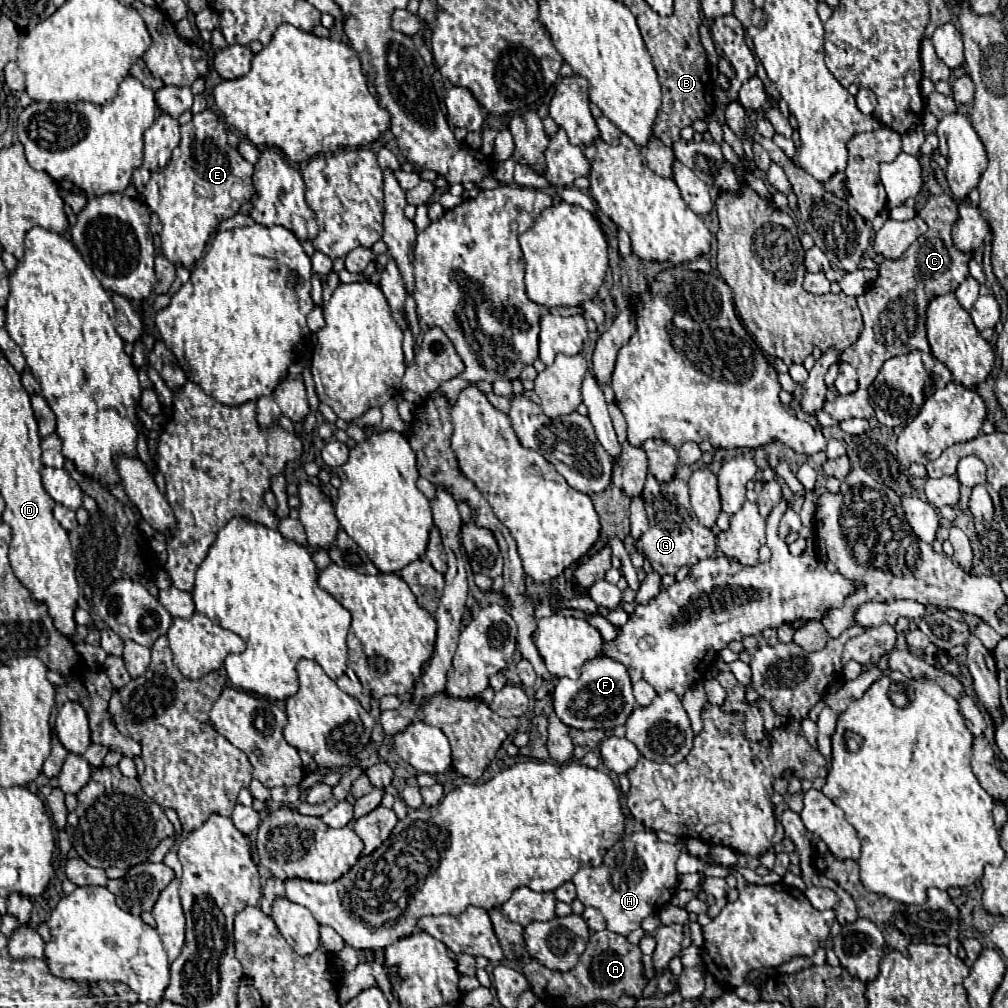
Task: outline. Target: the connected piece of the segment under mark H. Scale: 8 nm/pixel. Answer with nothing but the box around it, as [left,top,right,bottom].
[571,829,683,935]

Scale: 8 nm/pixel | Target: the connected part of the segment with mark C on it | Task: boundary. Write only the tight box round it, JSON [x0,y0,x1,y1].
[823,173,973,421]

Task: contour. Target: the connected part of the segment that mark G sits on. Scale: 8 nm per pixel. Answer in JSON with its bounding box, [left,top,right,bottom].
[637,475,715,577]

